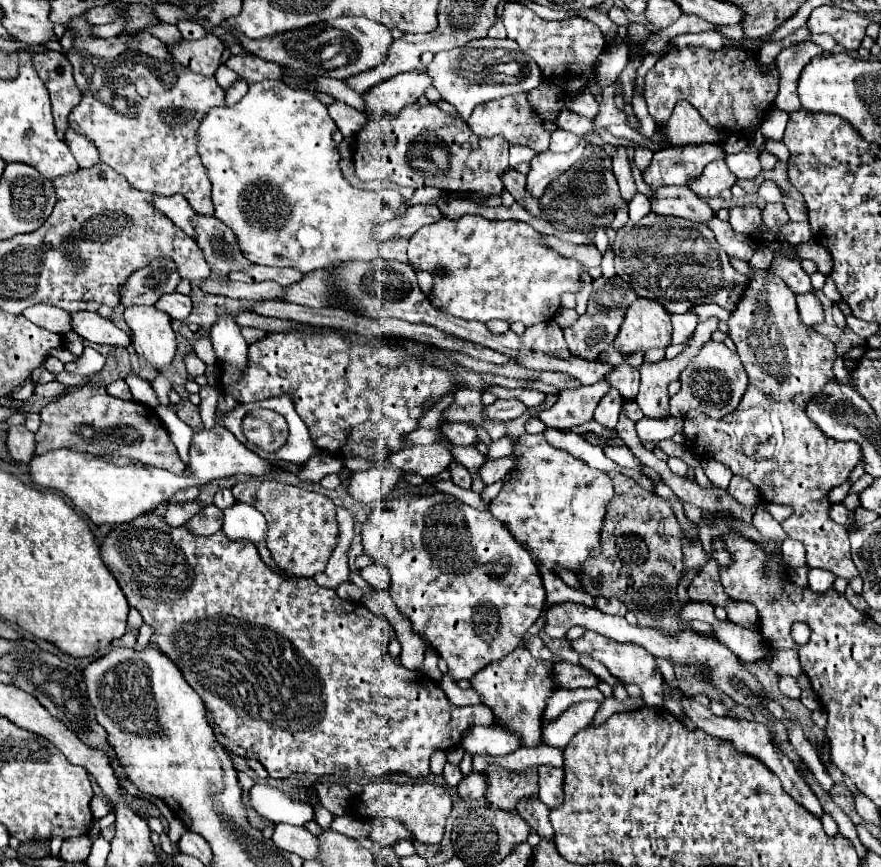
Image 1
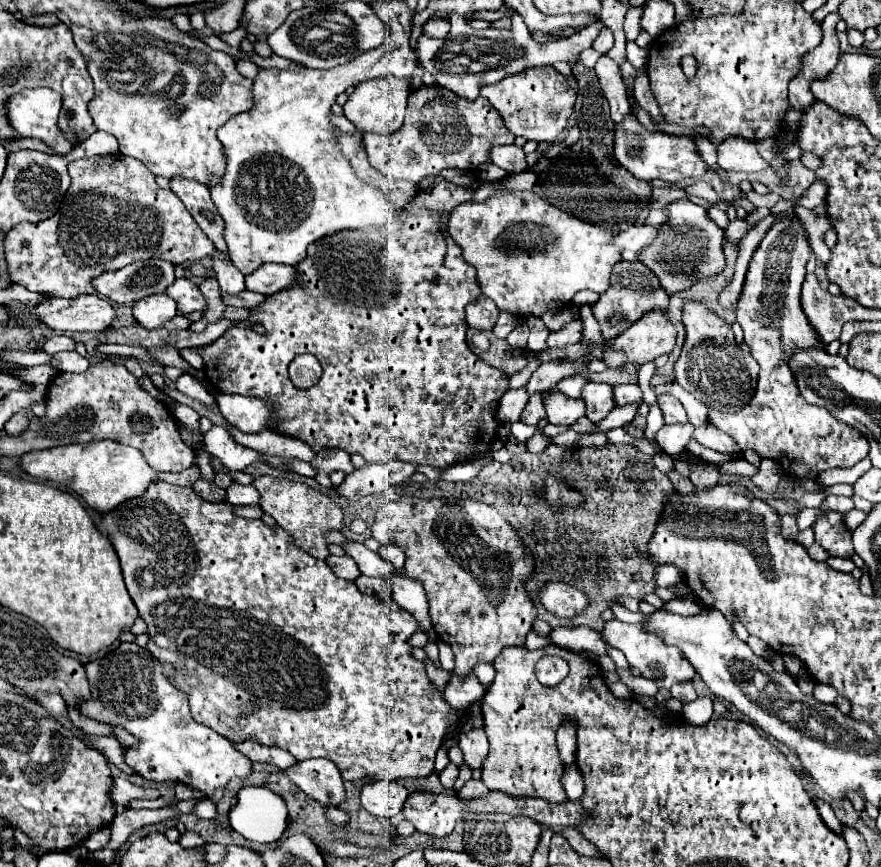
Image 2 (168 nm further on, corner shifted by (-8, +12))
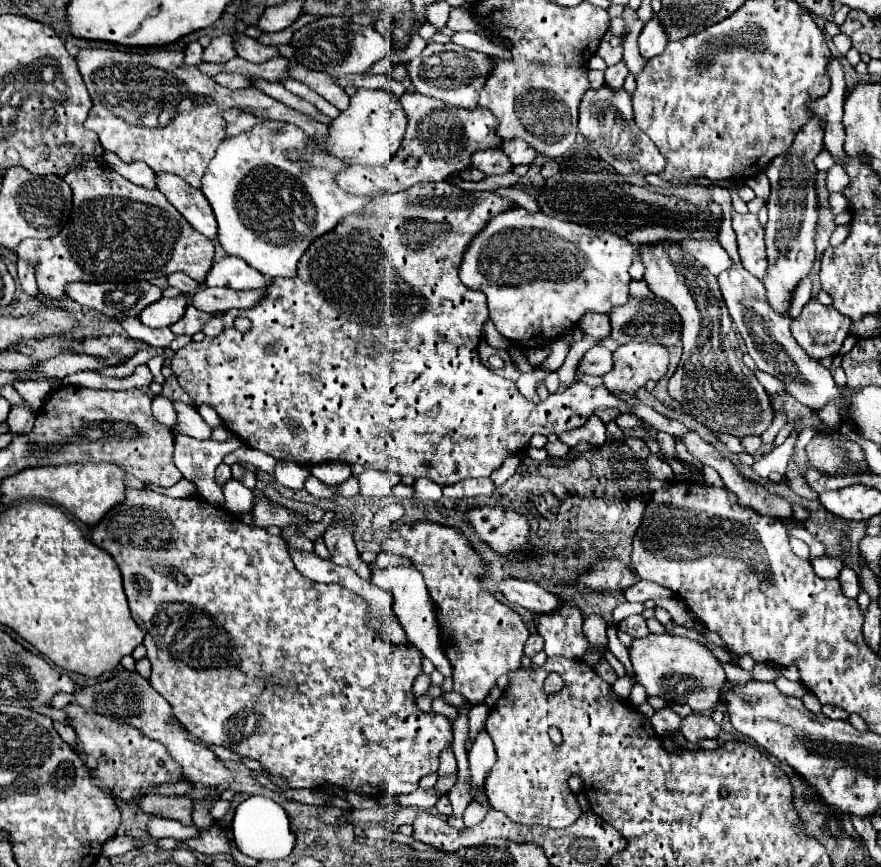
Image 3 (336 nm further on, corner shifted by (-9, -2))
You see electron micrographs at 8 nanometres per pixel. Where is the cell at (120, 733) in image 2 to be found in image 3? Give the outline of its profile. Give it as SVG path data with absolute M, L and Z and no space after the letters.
M76 703L68 705L66 713L70 717L72 729L78 735L78 755L92 769L92 775L102 785L102 789L106 789L110 795L132 801L142 795L142 789L148 785L180 781L180 767L170 759L168 751L160 747L160 743L146 739L138 729L116 723L98 713L82 711L82 707Z

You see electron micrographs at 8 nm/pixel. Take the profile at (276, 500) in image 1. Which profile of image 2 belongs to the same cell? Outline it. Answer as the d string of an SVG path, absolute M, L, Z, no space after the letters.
M257 477L253 487L259 489L261 509L265 513L269 513L277 521L279 527L289 531L289 535L295 539L297 547L301 547L315 559L327 559L329 549L327 549L323 533L327 529L343 527L343 511L325 493L311 489L305 483L293 483L287 479L273 479L273 477Z

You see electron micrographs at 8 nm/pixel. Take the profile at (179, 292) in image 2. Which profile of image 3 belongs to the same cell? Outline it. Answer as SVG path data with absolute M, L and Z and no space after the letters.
M188 303L186 311L184 311L184 317L182 317L180 321L176 321L174 325L170 325L170 329L172 329L174 335L194 335L194 333L202 331L202 327L204 327L212 317L214 317L212 313L200 311L200 309L196 309L192 303Z

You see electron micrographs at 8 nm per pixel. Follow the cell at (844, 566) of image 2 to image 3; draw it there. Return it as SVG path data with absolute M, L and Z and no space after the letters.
M842 567L842 571L840 571L840 583L842 583L842 593L846 595L846 597L852 597L852 599L856 599L856 595L858 595L858 591L860 591L860 585L858 585L858 575L850 569L850 567Z

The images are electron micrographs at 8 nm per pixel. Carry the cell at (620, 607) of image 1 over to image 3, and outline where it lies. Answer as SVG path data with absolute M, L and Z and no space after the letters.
M632 615L626 617L618 623L618 629L628 633L630 637L646 637L648 635L648 627L646 627L646 619L642 615Z

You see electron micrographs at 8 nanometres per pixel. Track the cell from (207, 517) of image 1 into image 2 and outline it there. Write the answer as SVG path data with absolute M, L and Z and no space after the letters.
M243 505L243 507L235 507L235 515L241 517L249 517L249 519L259 519L263 515L259 505Z

